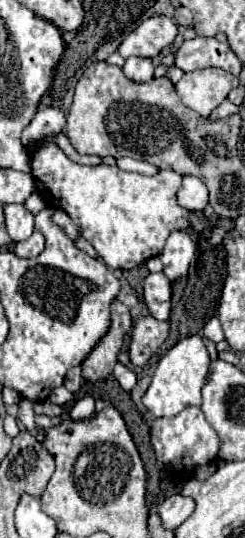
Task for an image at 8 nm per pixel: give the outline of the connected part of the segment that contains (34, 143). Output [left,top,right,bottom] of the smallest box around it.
[21,107,189,269]

